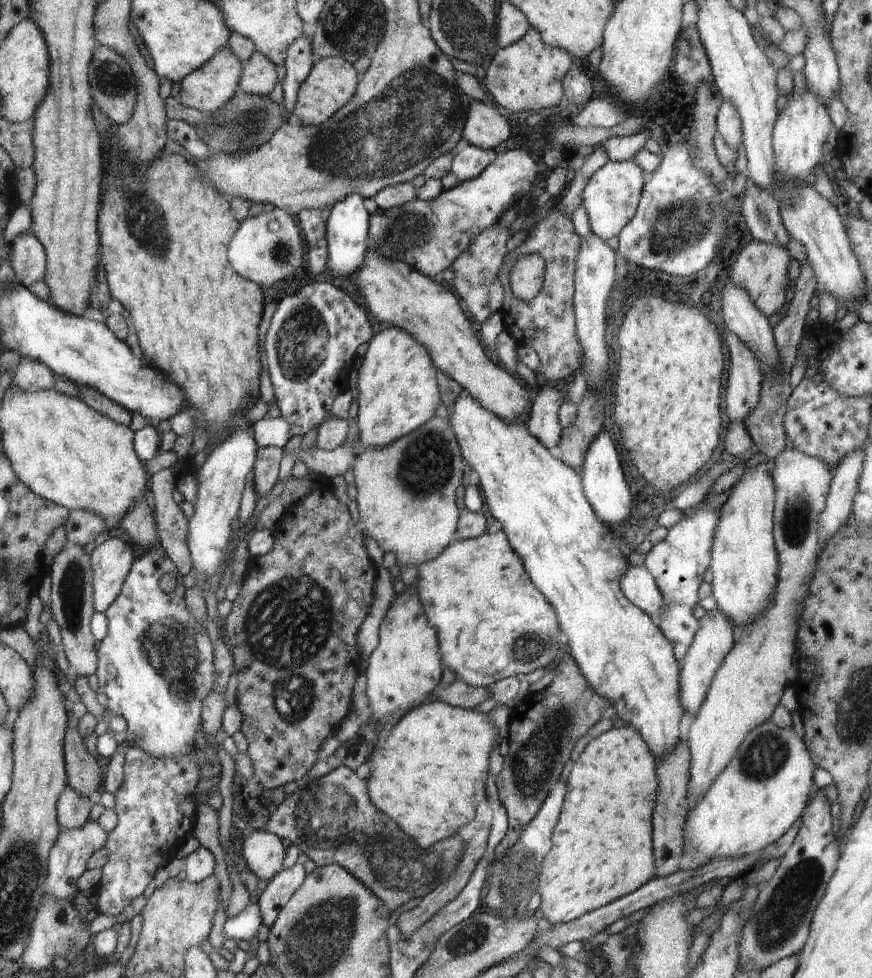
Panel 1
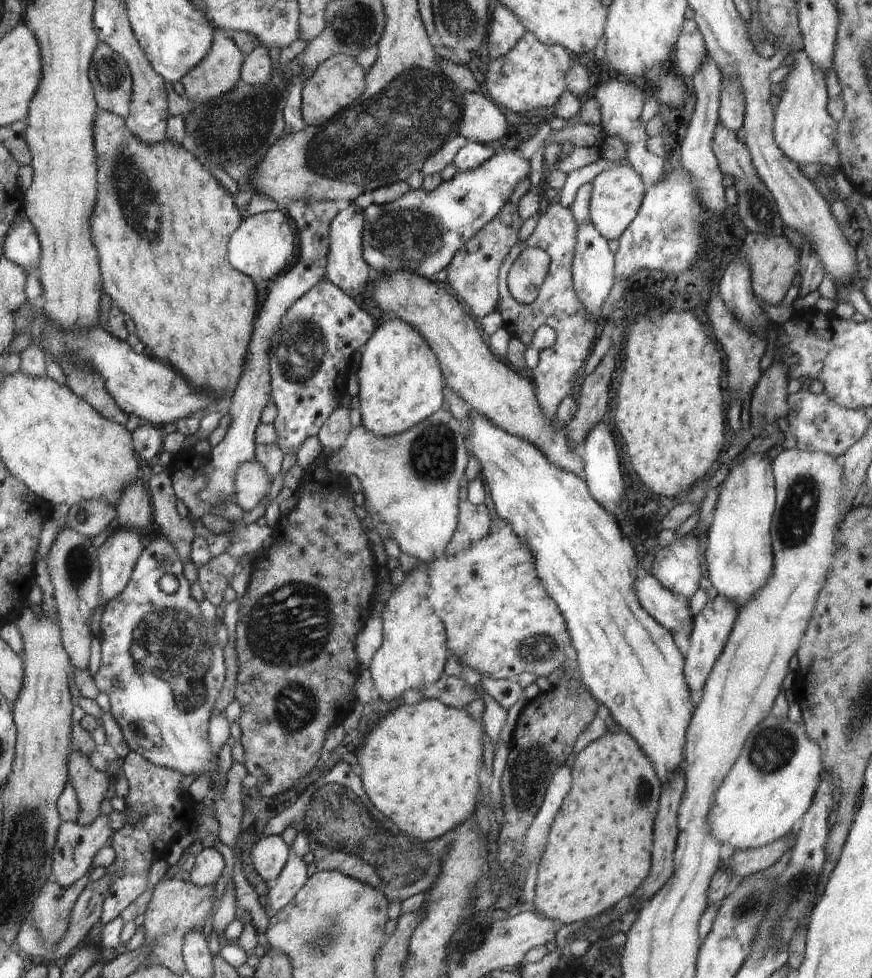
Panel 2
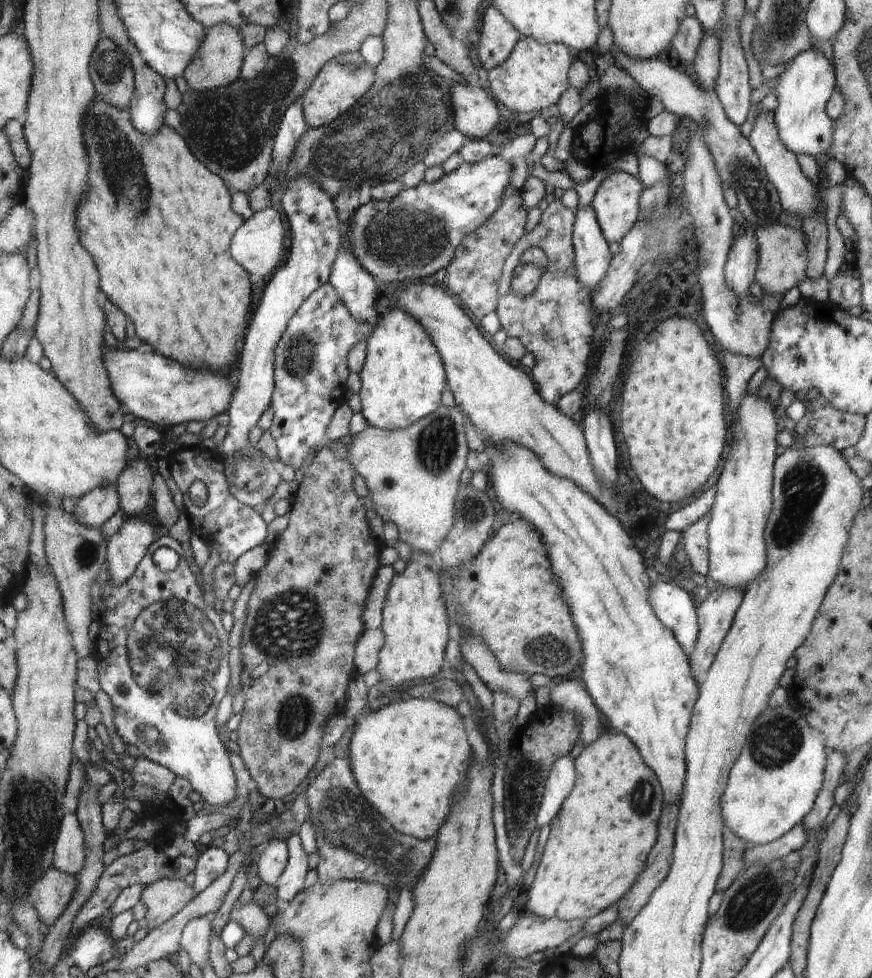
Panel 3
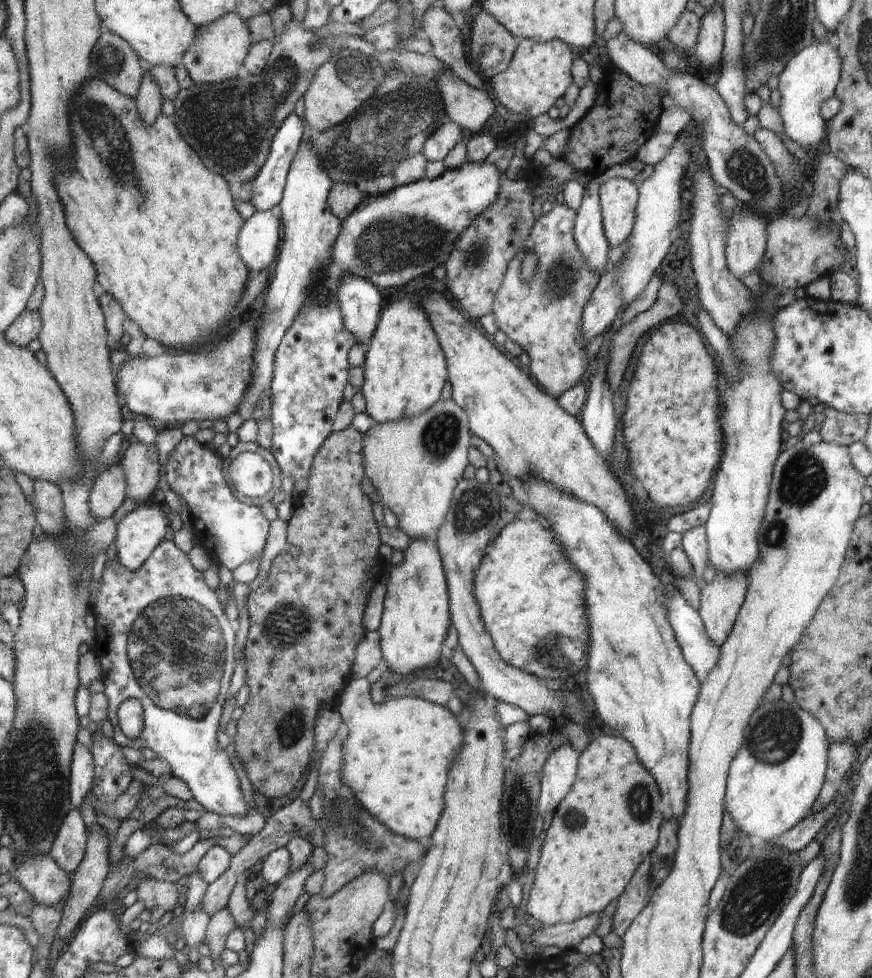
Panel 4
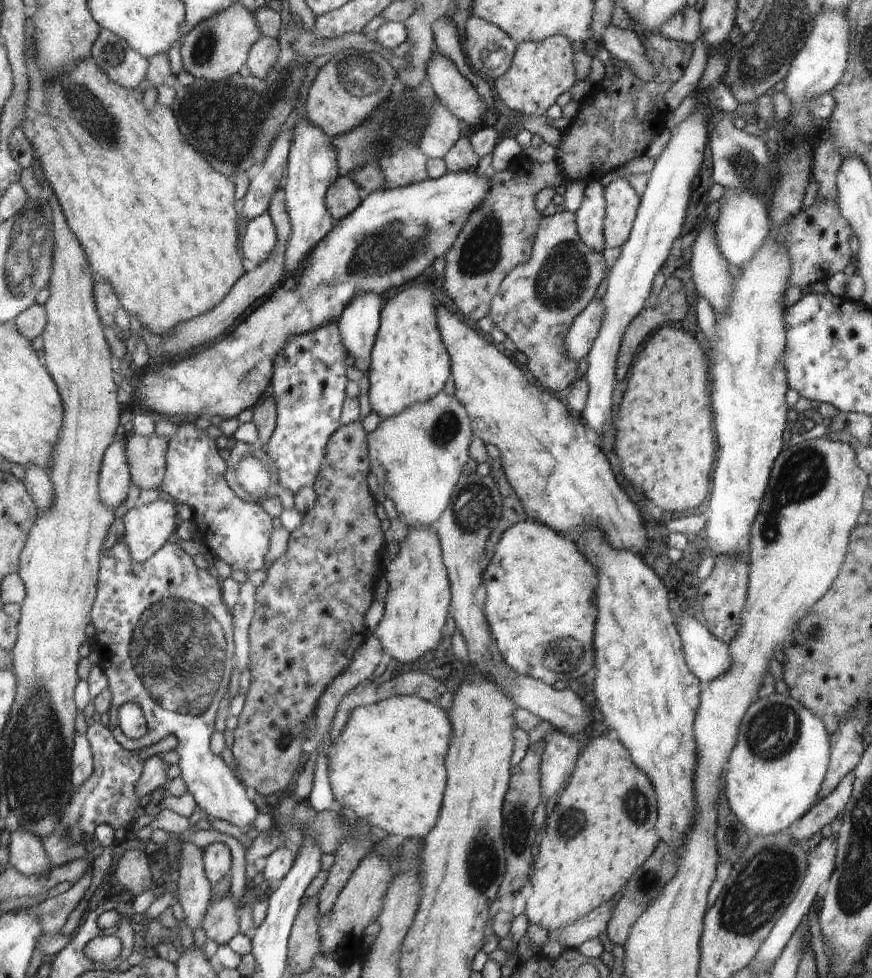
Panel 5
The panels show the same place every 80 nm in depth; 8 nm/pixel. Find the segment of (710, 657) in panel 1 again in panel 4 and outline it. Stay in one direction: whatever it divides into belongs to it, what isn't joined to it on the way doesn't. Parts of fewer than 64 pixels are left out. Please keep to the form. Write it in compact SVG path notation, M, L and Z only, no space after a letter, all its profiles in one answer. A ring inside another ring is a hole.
M716 574L712 582L701 586L702 596L700 596L698 614L702 620L706 636L714 646L724 644L728 638L738 612L745 602L748 586L748 574Z

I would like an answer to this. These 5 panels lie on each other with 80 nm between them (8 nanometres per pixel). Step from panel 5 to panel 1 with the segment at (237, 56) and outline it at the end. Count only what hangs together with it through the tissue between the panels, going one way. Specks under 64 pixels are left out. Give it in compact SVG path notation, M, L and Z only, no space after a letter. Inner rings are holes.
M230 48L218 50L216 56L206 65L200 66L200 69L194 70L183 79L178 100L186 108L194 108L201 113L212 114L234 97L234 92L237 92L236 86L238 82L241 82L240 72L243 72L240 59L230 52Z

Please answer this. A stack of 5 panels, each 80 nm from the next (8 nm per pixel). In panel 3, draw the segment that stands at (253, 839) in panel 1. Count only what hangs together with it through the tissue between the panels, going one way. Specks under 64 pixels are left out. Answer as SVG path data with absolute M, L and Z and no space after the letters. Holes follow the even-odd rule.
M269 840L259 851L258 874L268 885L275 885L288 861L288 848L284 840Z

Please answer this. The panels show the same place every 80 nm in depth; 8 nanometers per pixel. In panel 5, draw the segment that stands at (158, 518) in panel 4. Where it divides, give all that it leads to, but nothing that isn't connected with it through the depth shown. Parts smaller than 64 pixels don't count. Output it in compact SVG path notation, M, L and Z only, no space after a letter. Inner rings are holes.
M162 495L156 502L138 504L123 515L119 543L134 558L134 562L142 564L167 545L168 538L174 534L174 530L176 530L176 506L171 499Z

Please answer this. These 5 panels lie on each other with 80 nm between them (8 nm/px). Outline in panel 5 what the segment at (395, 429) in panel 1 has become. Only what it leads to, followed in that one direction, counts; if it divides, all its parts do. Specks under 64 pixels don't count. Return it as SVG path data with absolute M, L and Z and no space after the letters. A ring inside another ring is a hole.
M412 286L394 296L383 305L380 329L372 348L371 369L368 370L365 392L368 394L372 412L381 419L396 417L398 414L416 405L416 402L428 402L434 398L450 378L450 360L447 348L442 344L438 326L436 326L436 298L428 286Z

